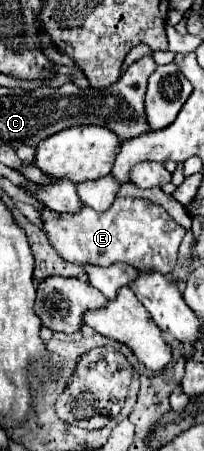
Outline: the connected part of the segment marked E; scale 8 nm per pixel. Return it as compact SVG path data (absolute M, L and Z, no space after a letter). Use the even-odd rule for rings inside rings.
M117 198L109 210L105 212L95 212L89 206L83 206L75 214L55 214L53 210L43 210L41 212L45 232L53 244L53 248L59 252L61 258L73 264L95 264L95 266L111 266L115 262L139 266L141 272L159 272L167 276L175 262L177 262L177 248L181 244L181 238L185 236L185 228L179 226L163 206L153 204L143 198Z

